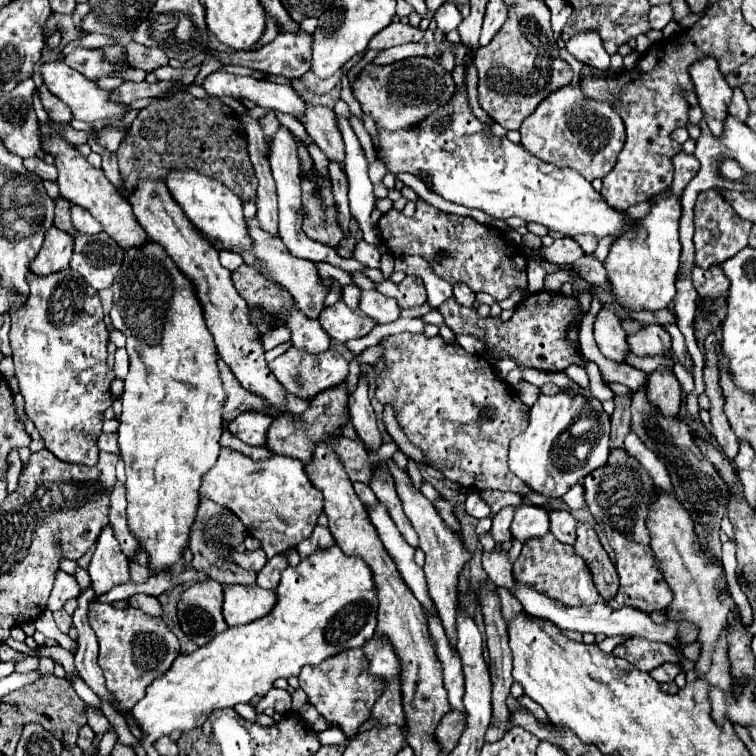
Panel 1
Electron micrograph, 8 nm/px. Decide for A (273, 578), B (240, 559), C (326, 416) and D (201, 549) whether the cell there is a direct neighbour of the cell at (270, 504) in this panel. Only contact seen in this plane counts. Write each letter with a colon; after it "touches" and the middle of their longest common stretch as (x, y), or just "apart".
A: touches (275, 555)
B: touches (264, 552)
C: touches (290, 456)
D: touches (229, 510)

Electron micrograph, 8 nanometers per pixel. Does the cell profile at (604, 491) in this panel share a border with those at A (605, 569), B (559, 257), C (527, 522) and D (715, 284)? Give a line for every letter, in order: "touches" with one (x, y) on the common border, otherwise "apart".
A: touches (618, 583)
B: apart
C: apart
D: apart

